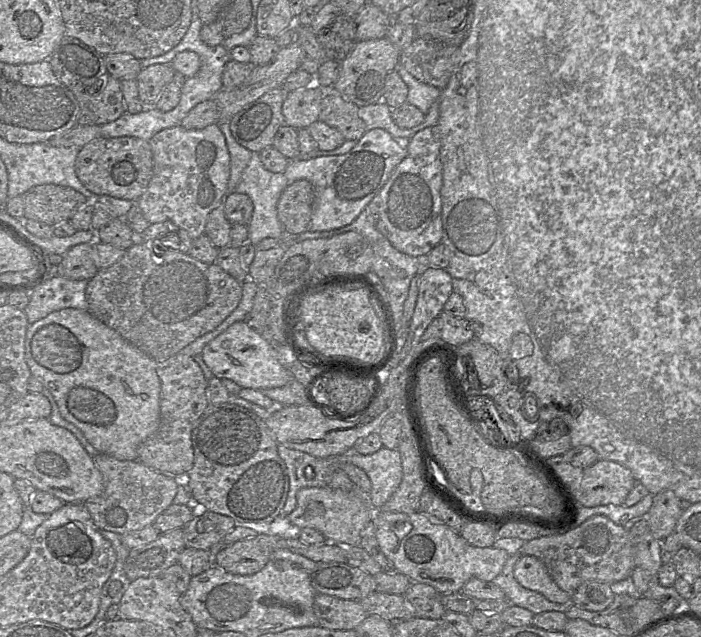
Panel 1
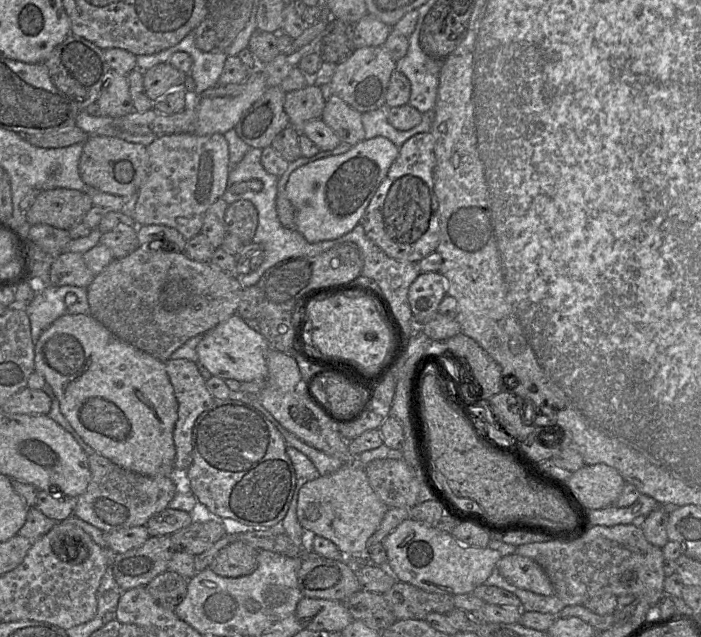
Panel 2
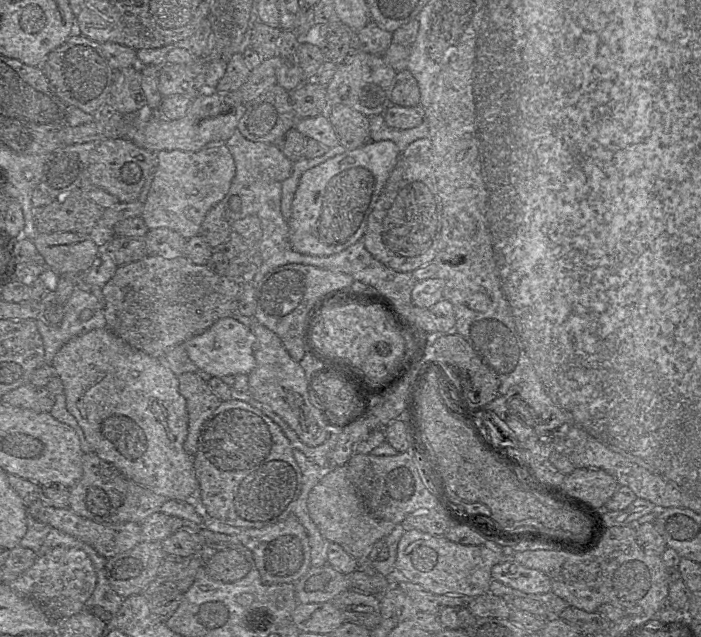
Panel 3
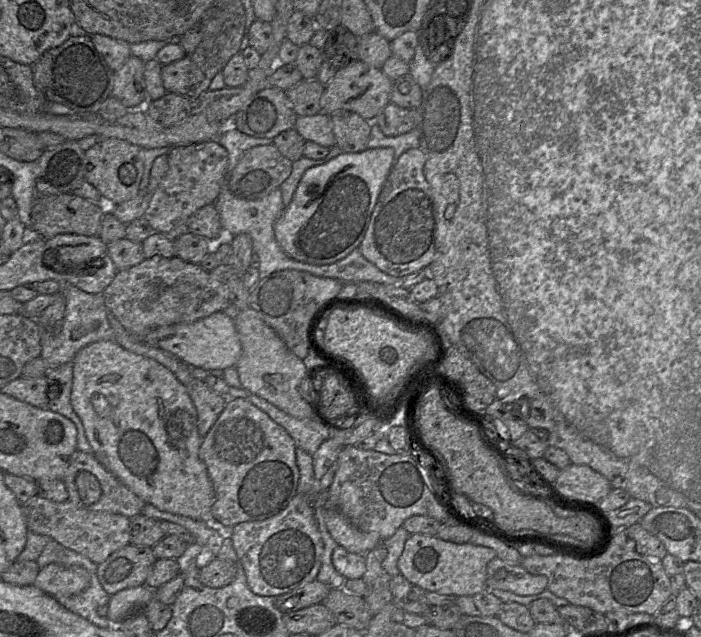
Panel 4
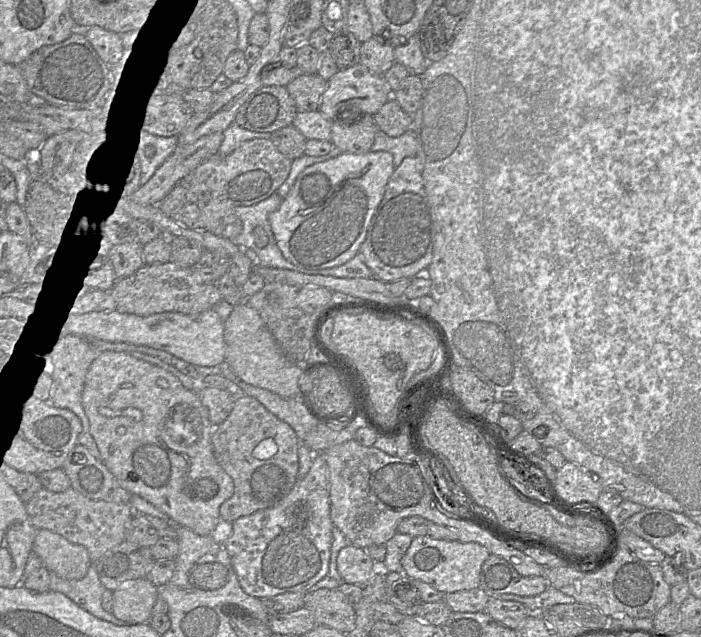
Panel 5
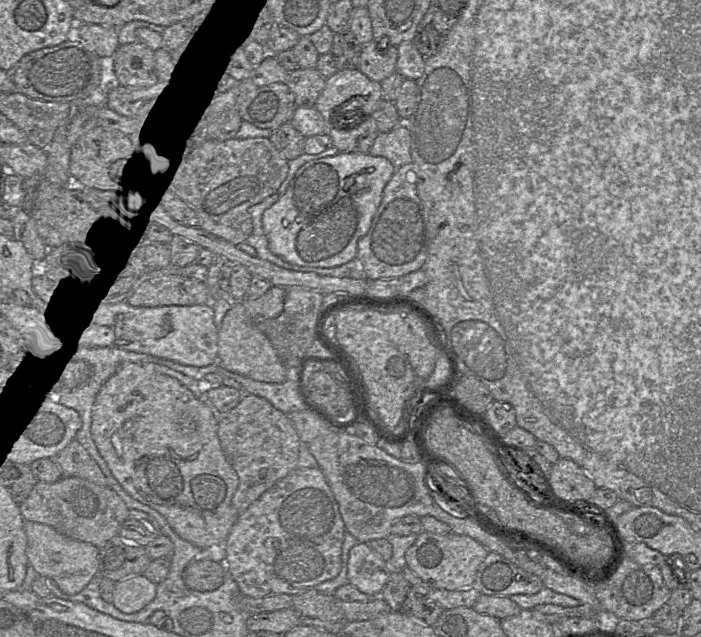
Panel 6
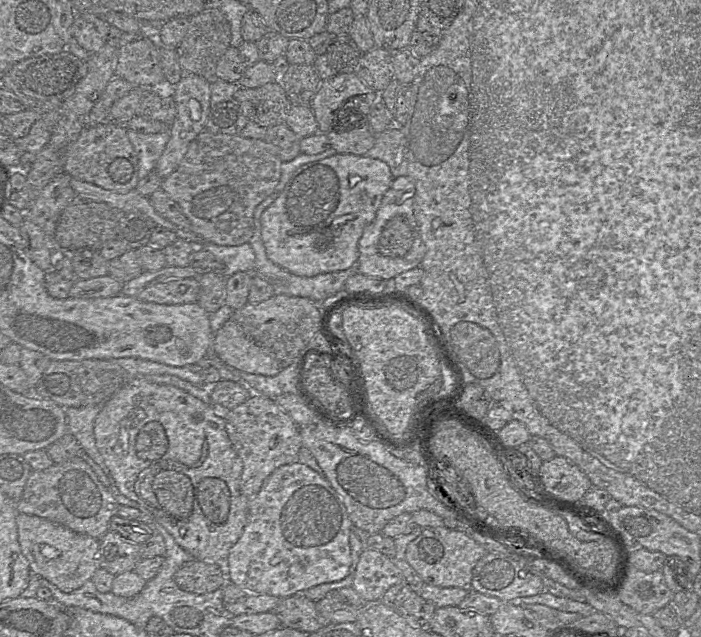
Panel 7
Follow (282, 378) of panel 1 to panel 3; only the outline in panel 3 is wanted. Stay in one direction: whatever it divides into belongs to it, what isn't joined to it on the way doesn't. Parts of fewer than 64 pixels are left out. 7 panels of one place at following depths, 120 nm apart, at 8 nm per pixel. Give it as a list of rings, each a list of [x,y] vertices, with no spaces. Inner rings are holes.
[[[230,316],[217,320],[201,334],[189,338],[184,347],[190,360],[212,377],[248,375],[255,367],[250,328]]]

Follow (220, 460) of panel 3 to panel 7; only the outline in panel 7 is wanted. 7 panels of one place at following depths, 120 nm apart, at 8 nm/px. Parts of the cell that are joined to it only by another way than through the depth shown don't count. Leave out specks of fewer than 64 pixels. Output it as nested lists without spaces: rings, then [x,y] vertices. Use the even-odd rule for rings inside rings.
[[[251,395],[229,411],[225,422],[229,438],[243,463],[241,490],[247,497],[254,497],[275,469],[298,462],[298,452],[302,447],[300,428],[275,399]]]

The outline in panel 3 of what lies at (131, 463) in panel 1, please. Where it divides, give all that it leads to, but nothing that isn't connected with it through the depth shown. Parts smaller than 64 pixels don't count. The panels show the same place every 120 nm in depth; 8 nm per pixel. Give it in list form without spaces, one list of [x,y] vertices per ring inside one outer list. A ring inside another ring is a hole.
[[[94,452],[83,454],[83,474],[69,488],[69,508],[77,515],[101,524],[141,523],[158,512],[166,500],[131,481]]]

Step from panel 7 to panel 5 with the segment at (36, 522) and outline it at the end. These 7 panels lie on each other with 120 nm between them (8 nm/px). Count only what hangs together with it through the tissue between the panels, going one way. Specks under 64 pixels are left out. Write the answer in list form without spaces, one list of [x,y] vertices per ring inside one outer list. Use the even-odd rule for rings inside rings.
[[[46,529],[36,531],[32,552],[40,558],[42,566],[49,572],[66,580],[82,579],[92,564],[89,553],[84,546],[71,543],[61,535]]]

